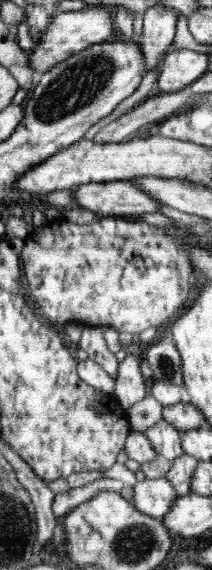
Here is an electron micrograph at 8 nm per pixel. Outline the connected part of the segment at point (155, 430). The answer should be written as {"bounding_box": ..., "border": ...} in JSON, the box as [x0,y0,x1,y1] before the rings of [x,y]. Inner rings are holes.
{"bounding_box":[144,419,184,460],"border":[[[162,419],[153,427],[146,429],[144,433],[153,445],[153,449],[165,459],[174,460],[184,454],[183,447],[181,447],[182,432],[173,427],[173,424]]]}

